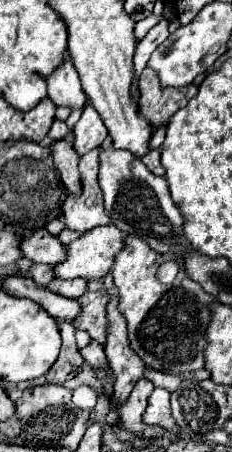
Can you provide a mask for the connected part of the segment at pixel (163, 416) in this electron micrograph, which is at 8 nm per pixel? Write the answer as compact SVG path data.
M163 388L153 390L153 394L149 396L149 406L147 406L145 414L143 414L143 422L163 426L169 432L179 432L179 426L173 420L173 414L171 414L169 392L167 390L163 390Z

